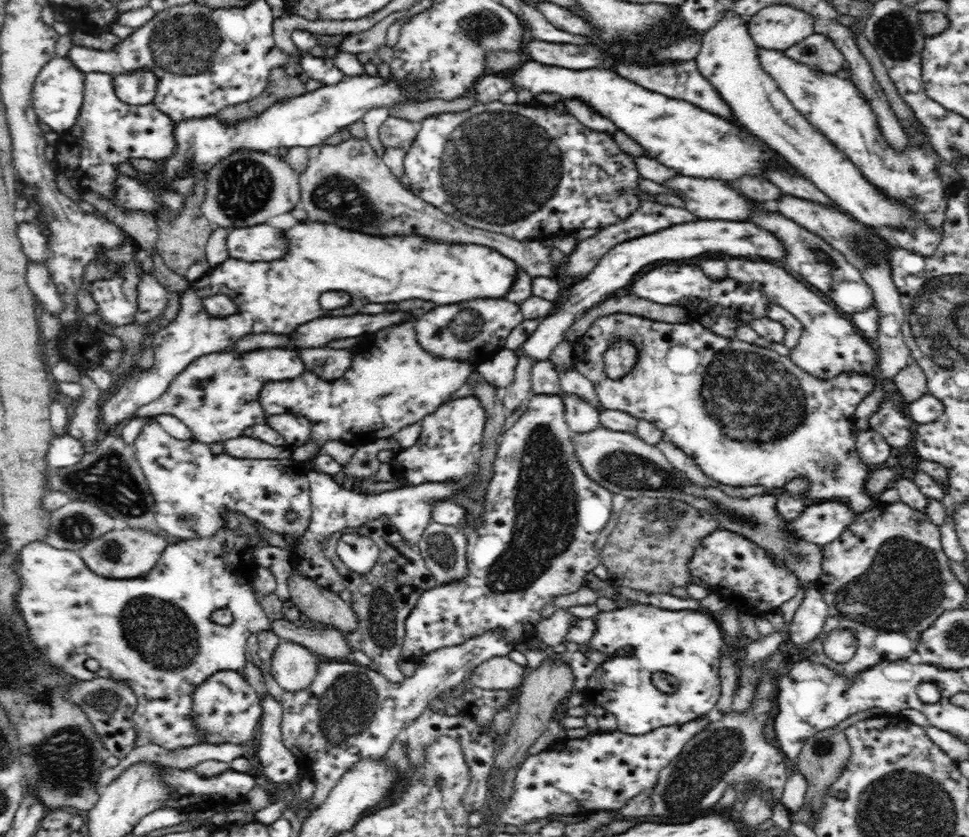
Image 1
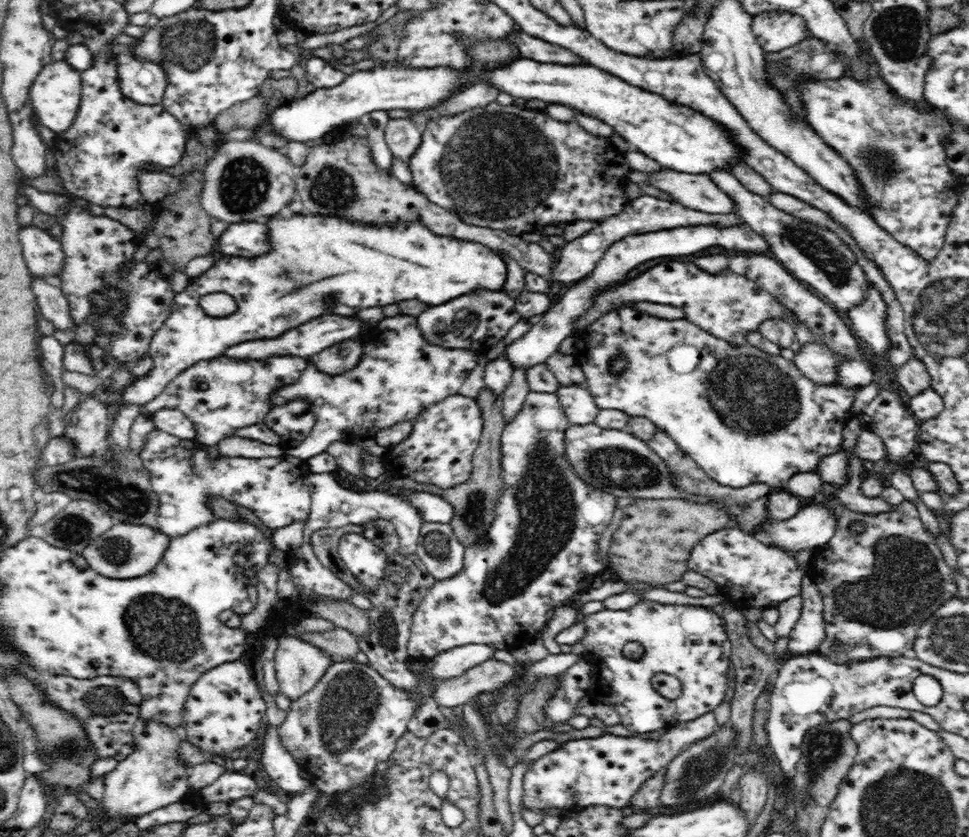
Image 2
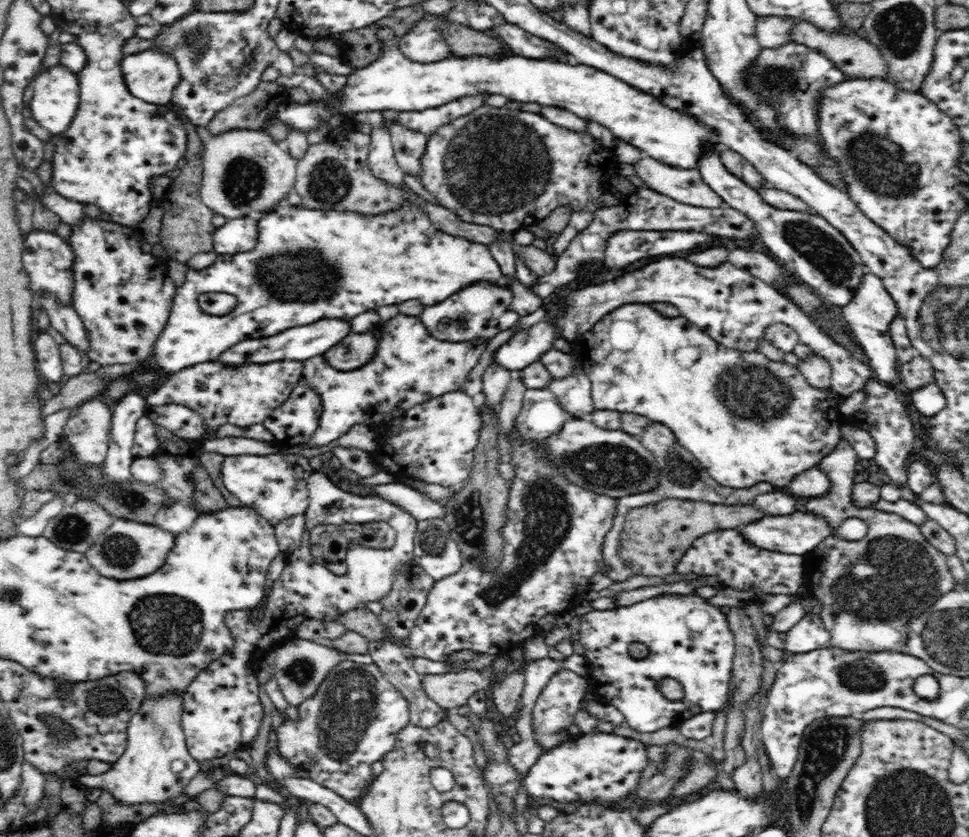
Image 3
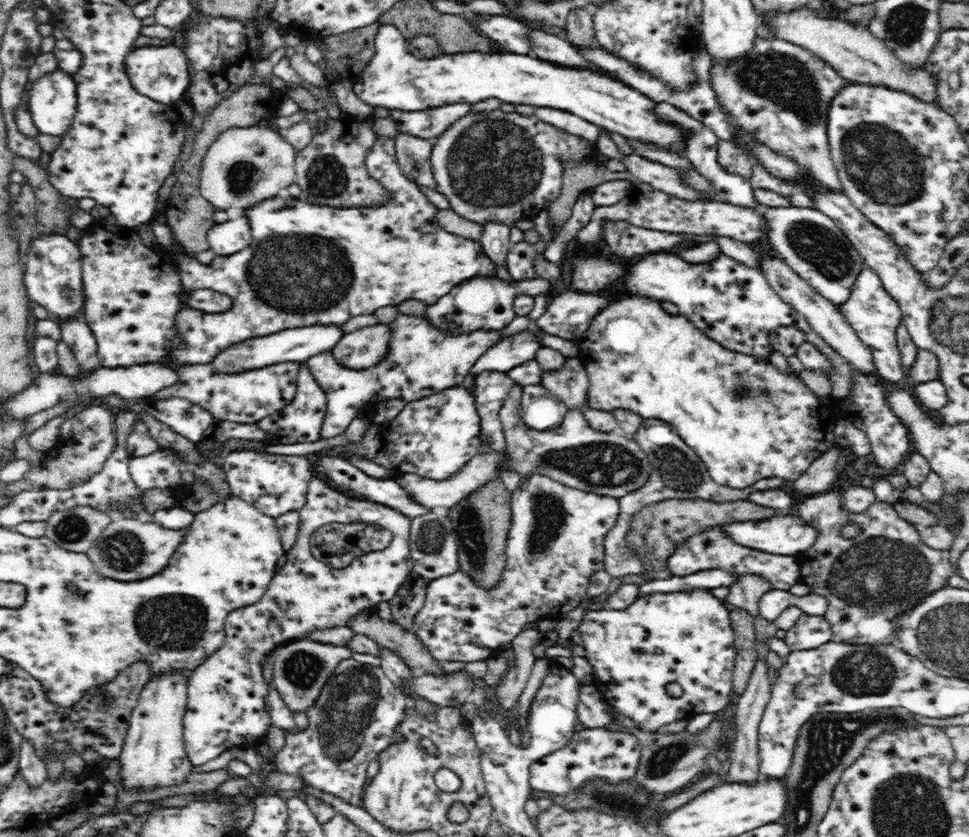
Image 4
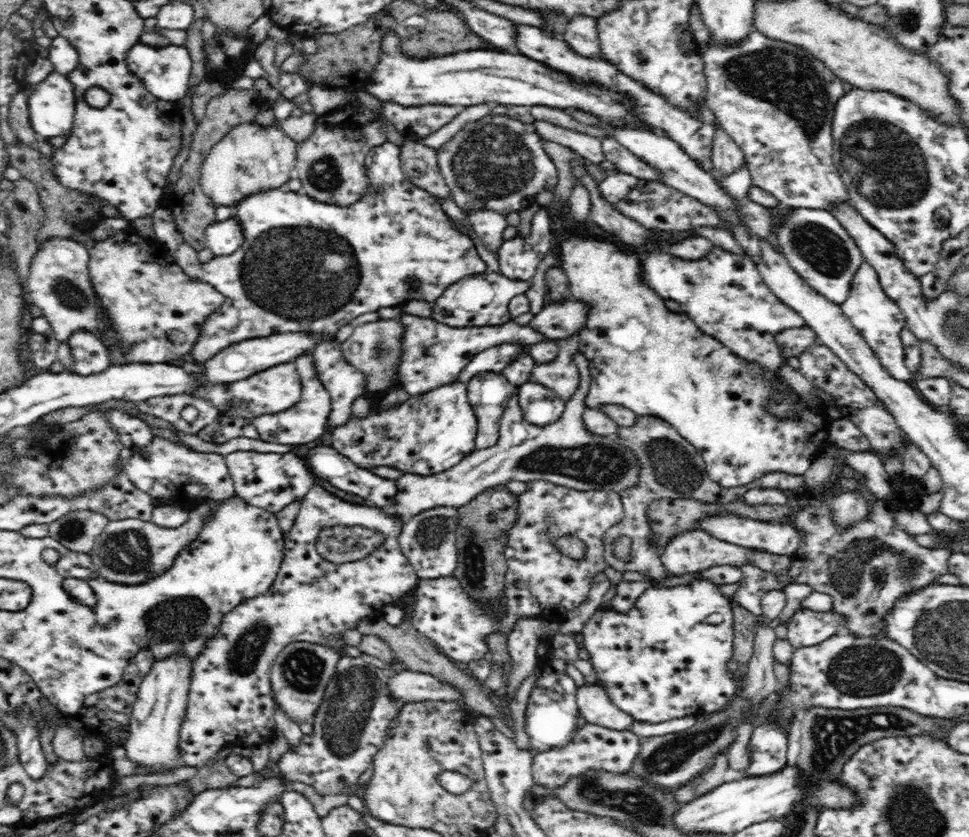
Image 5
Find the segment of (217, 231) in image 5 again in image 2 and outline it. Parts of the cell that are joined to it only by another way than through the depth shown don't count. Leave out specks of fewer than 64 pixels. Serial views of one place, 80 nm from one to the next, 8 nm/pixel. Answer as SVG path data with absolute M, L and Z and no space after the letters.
M257 221L230 223L219 238L224 255L256 258L270 252L269 228Z

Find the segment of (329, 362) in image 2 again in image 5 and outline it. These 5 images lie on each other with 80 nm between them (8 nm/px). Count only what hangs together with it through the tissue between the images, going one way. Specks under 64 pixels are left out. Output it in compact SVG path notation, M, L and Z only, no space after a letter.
M398 318L396 320L377 320L357 326L344 342L340 342L342 357L353 368L366 375L368 387L374 393L382 393L384 388L388 389L393 384L395 366L402 354L402 347L400 347L402 332L404 329Z

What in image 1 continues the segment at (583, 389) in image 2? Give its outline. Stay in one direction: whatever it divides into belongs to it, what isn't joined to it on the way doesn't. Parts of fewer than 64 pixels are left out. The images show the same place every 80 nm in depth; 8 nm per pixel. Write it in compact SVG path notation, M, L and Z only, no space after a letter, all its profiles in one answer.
M563 396L565 419L572 434L588 434L601 427L599 413L584 400Z

